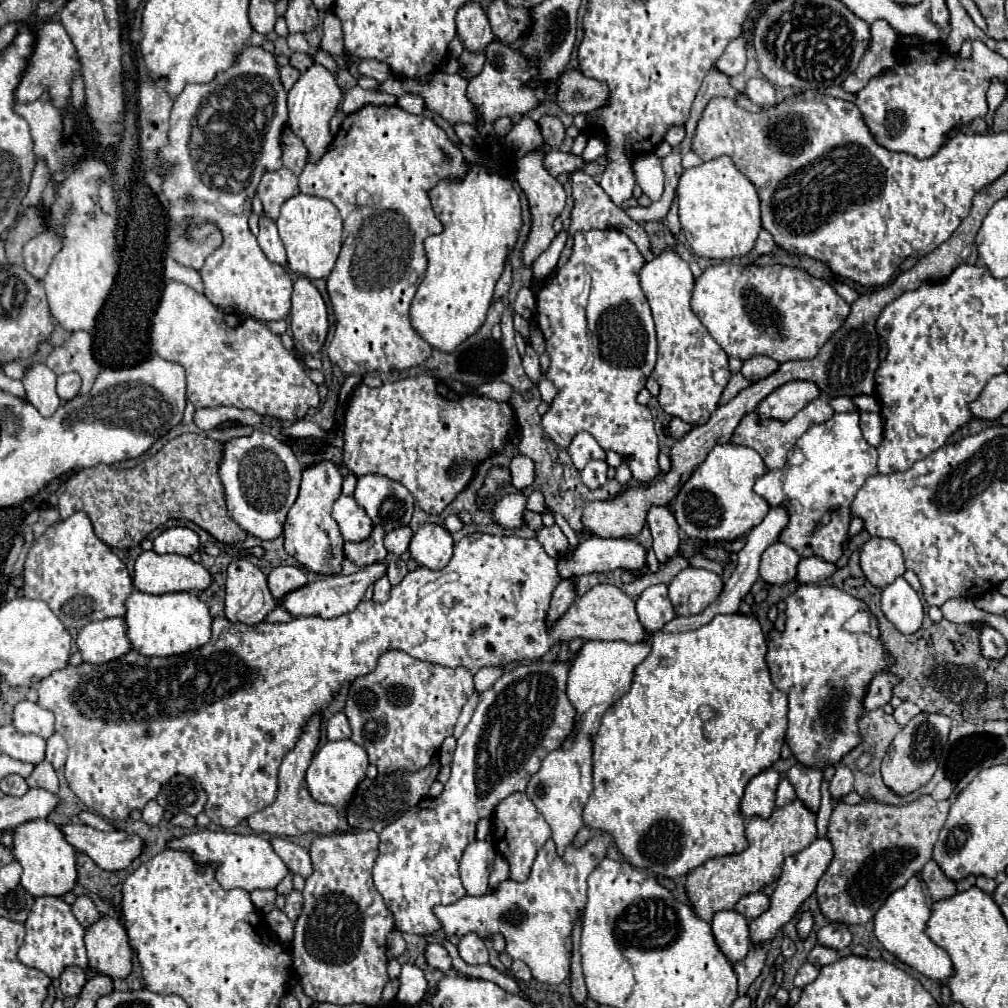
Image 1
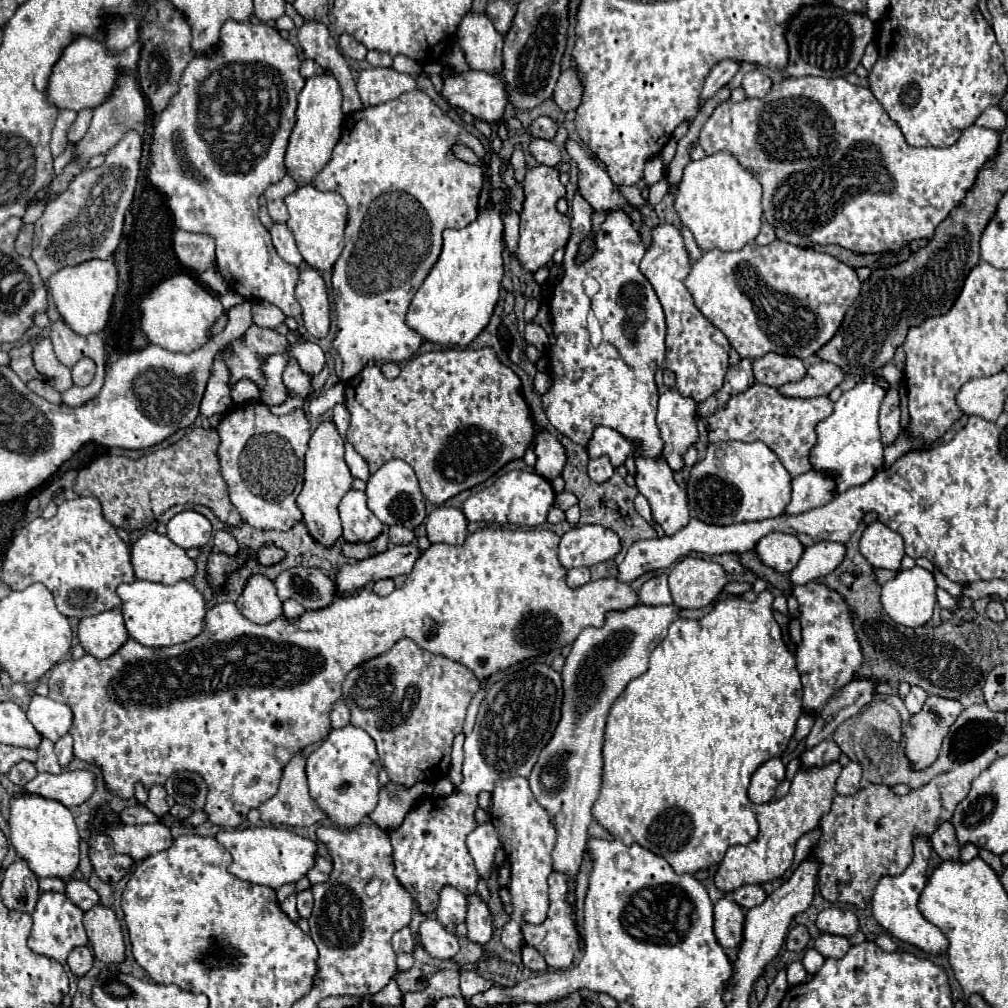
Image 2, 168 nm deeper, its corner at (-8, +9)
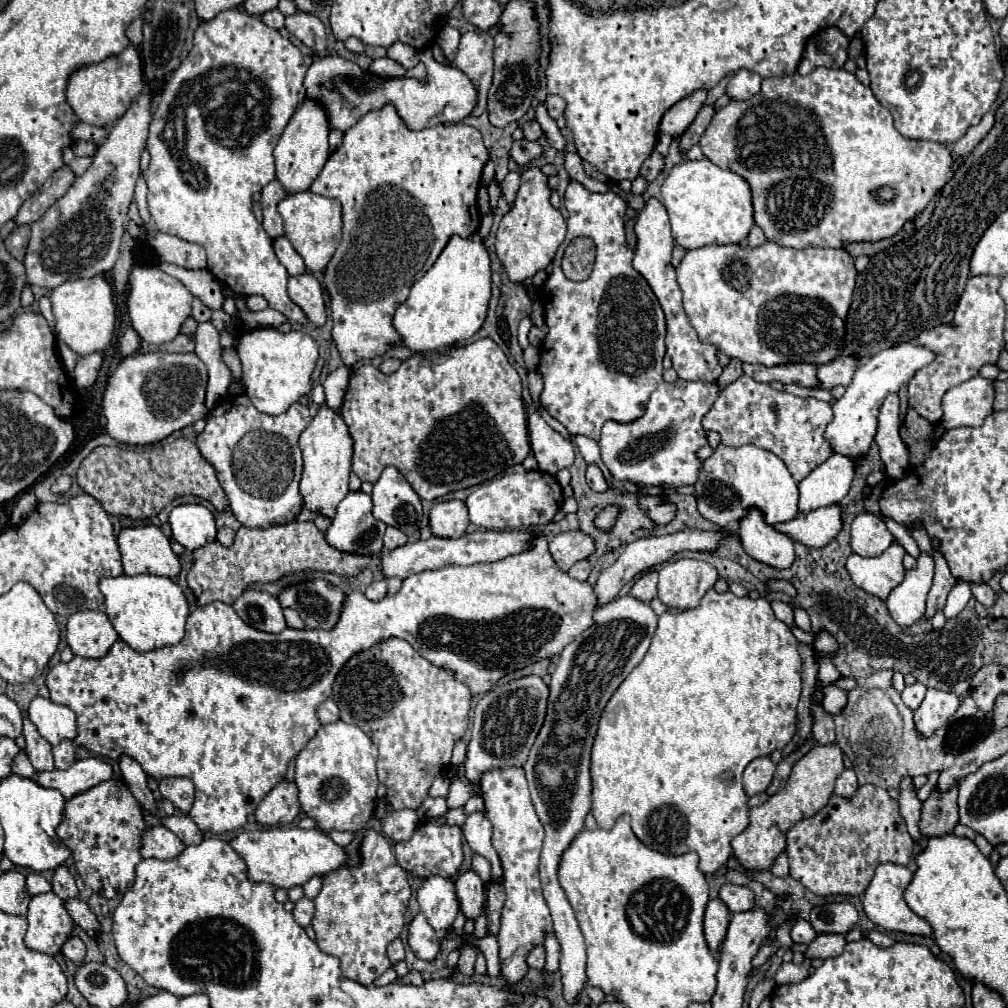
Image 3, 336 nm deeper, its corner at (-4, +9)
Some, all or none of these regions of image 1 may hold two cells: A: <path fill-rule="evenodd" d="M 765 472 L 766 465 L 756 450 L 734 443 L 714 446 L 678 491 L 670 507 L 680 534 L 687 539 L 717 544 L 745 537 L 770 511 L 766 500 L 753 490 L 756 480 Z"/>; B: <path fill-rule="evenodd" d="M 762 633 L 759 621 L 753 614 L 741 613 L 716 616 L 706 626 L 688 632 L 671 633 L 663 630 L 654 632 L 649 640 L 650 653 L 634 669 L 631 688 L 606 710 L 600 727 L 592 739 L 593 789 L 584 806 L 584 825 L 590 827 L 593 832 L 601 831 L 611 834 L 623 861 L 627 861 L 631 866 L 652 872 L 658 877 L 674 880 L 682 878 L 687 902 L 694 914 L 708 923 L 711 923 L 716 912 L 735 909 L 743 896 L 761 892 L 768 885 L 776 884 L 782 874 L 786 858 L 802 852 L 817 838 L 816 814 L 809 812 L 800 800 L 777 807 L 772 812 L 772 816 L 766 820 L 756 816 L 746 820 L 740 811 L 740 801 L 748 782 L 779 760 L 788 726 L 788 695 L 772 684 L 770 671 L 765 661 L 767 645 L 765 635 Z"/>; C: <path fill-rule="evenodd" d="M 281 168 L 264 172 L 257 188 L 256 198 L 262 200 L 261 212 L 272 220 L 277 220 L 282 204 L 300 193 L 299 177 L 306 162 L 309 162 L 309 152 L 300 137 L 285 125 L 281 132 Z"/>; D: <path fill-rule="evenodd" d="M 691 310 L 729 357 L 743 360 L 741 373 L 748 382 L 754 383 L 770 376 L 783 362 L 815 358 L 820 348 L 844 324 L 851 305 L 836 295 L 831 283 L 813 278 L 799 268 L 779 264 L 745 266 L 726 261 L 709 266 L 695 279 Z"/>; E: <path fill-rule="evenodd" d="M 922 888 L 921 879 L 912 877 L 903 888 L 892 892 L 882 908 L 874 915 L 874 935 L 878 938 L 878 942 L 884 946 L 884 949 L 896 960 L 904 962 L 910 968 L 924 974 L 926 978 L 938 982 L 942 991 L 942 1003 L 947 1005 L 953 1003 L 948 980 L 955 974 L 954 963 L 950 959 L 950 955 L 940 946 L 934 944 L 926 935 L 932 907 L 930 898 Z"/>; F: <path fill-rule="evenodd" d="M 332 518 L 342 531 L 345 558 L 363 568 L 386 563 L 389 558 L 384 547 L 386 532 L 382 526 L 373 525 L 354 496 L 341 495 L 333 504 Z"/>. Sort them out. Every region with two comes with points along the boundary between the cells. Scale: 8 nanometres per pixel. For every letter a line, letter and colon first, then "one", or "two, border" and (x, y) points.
A: one
B: two, border (746, 820), (744, 834), (747, 845), (743, 850), (712, 857), (694, 867), (682, 878)
C: one
D: two, border (743, 360), (752, 355), (761, 354), (771, 357), (779, 364)
E: one
F: two, border (373, 525), (365, 538), (359, 541), (345, 542)

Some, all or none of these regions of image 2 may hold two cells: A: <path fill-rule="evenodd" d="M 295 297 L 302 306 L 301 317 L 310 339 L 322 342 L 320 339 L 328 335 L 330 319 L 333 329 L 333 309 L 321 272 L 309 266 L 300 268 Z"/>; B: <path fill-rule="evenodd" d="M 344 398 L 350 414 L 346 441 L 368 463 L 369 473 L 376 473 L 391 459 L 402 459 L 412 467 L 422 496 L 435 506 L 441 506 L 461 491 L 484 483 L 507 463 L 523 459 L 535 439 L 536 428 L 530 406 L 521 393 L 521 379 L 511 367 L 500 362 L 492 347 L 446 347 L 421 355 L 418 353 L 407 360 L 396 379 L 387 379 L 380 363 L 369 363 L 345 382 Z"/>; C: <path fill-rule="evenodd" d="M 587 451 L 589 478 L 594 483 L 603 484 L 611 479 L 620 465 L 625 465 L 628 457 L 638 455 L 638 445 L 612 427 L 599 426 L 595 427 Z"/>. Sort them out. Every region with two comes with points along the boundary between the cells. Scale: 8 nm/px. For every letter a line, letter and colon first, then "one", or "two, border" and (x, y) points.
A: one
B: one
C: two, border (589, 458), (604, 455), (614, 470)

